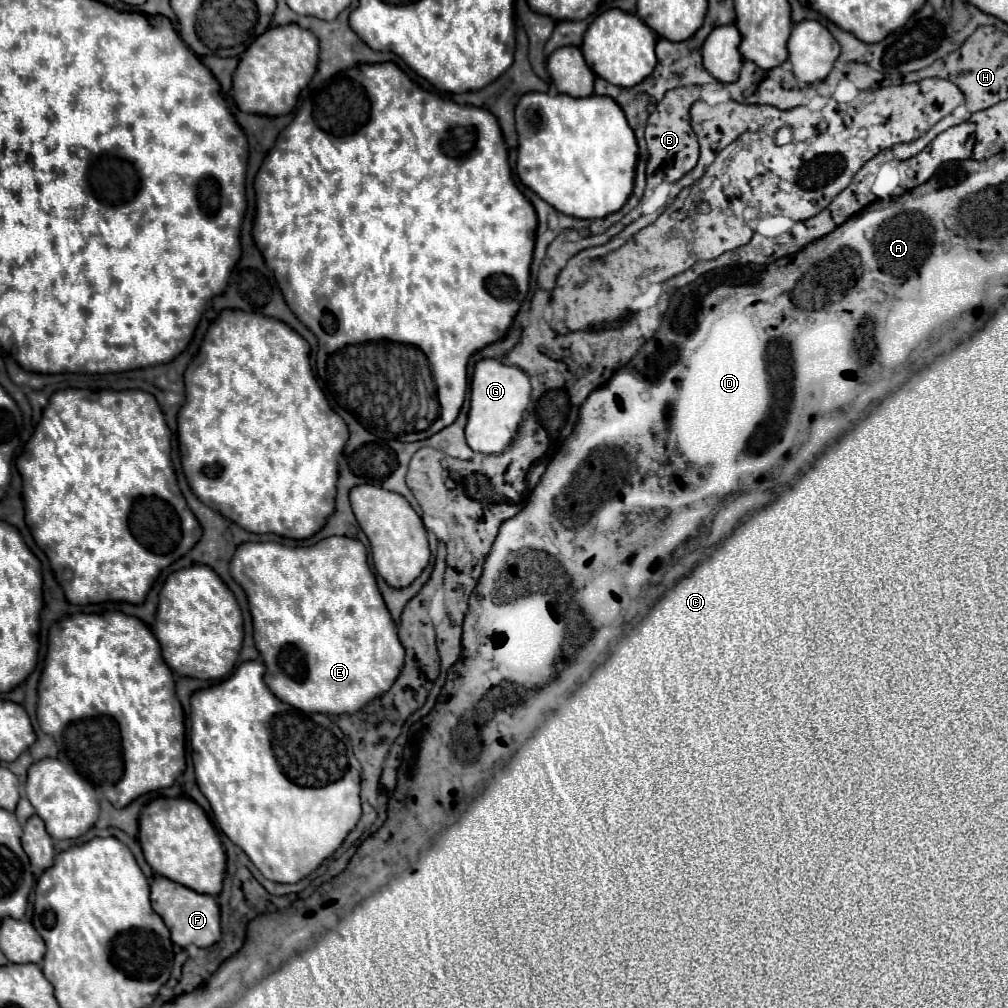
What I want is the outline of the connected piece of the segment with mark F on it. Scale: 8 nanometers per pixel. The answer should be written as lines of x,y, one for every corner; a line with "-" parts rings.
155,876
153,884
151,884
151,904
153,904
153,910
167,924
167,928
171,932
171,940
181,948
185,948
189,944
213,946
221,936
219,906
217,906
217,900
209,894
199,894
199,892
185,888
177,882
171,882
163,876

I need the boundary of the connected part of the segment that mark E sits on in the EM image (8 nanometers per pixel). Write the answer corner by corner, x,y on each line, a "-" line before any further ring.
329,536
313,546
295,548
277,542
245,542
237,546
229,570
249,594
253,638
267,668
265,684
279,700
303,712
353,714
391,688
403,668
405,650
359,540

